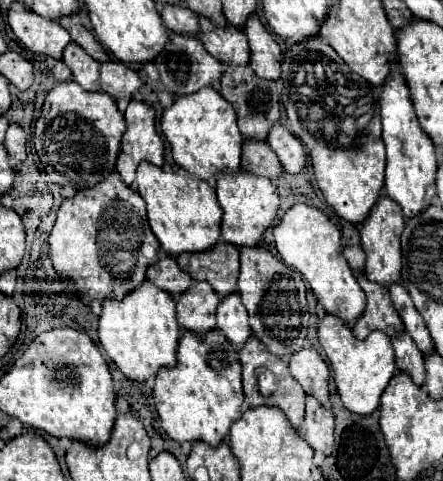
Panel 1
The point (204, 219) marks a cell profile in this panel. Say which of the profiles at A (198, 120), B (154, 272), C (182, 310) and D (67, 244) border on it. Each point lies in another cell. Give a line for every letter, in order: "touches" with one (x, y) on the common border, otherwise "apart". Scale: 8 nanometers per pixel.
A: touches (199, 178)
B: touches (169, 255)
C: apart
D: touches (147, 220)

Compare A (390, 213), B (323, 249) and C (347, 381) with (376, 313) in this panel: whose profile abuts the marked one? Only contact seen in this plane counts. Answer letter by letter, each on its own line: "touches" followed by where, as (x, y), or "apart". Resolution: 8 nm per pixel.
A: touches (375, 282)
B: touches (366, 301)
C: touches (369, 334)

